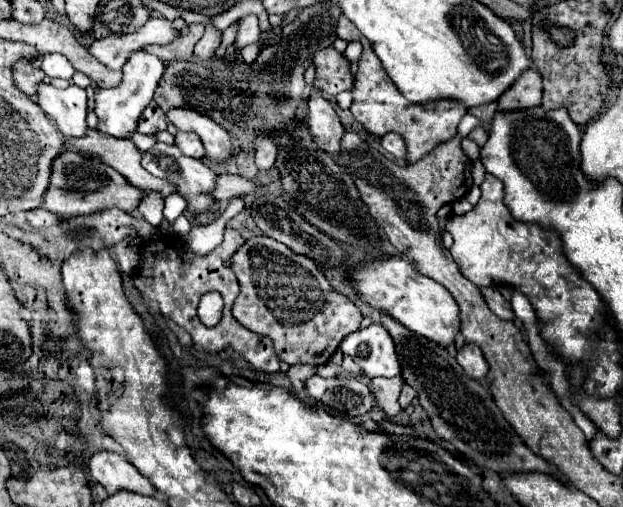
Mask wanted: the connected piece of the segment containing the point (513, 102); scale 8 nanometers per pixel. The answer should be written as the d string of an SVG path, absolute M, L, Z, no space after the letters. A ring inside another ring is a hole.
M528 68L516 78L512 88L508 88L498 98L498 110L528 108L540 104L540 100L542 100L542 78L538 76L538 72Z

